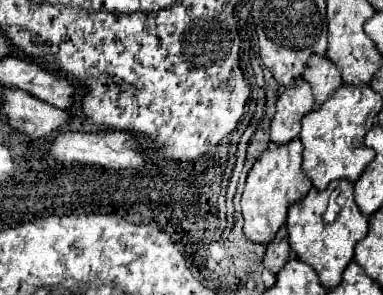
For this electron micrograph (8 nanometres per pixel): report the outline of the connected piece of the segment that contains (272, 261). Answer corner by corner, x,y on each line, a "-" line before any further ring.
280,228
280,234
276,234
276,238
272,240
272,244
266,248
264,266
266,266
270,272
278,274
288,260
290,260
288,232
286,232
286,228

